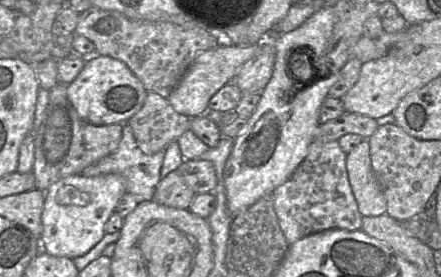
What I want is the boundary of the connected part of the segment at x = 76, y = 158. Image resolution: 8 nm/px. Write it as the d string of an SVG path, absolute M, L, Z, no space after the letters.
M58 83L50 90L43 121L38 128L33 124L35 157L32 172L36 189L43 192L64 177L81 175L86 167L114 152L123 134L122 124L97 126L81 119L68 98L68 85Z

